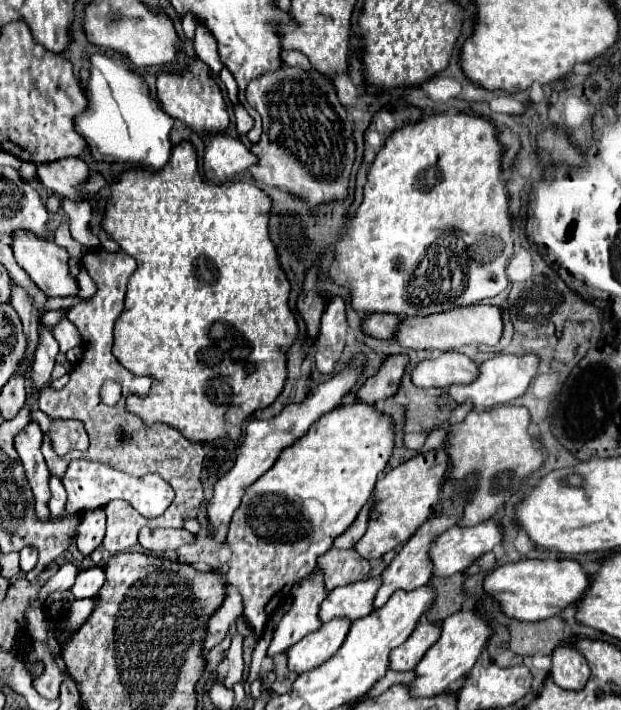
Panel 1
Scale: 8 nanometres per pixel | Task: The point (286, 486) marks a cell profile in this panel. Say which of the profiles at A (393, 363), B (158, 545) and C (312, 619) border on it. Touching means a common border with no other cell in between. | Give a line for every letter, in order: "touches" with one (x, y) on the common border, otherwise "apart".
A: touches (366, 402)
B: apart
C: touches (299, 581)

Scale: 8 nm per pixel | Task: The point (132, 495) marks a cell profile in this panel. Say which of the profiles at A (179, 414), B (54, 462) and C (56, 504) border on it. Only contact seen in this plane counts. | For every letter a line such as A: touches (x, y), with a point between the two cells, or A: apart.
A: apart
B: touches (68, 466)
C: touches (66, 496)

